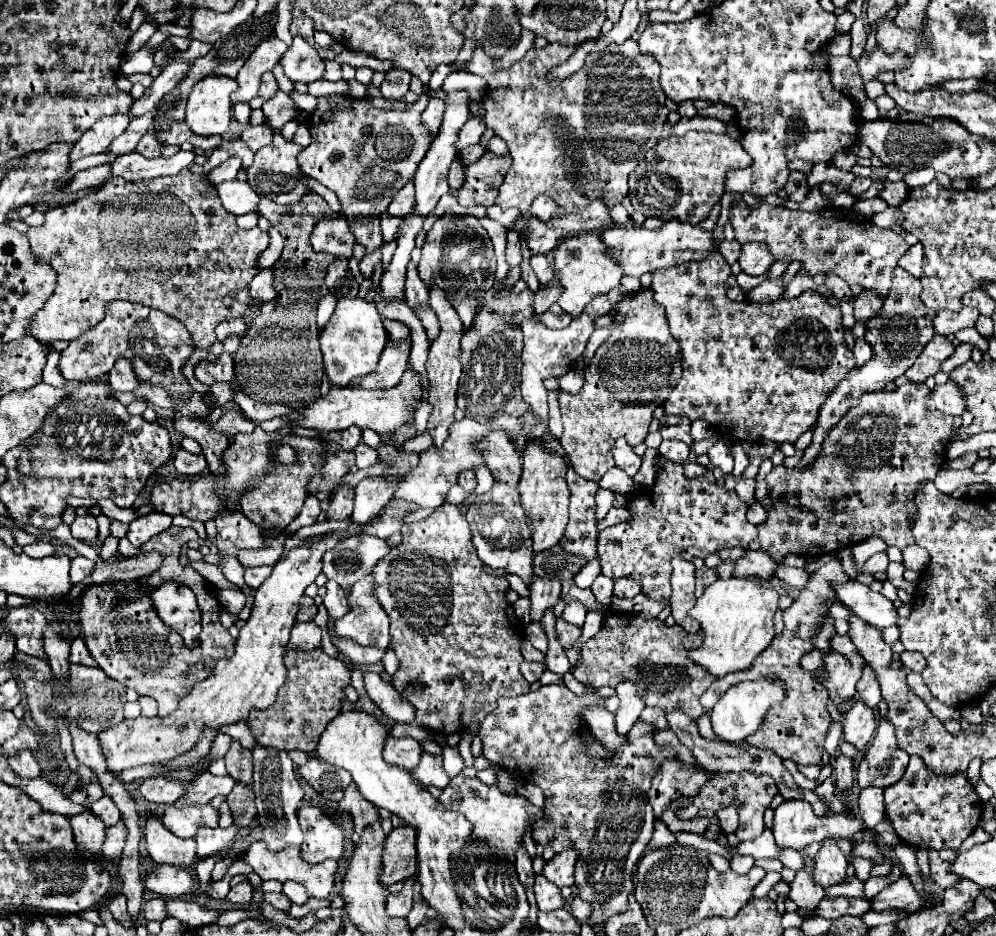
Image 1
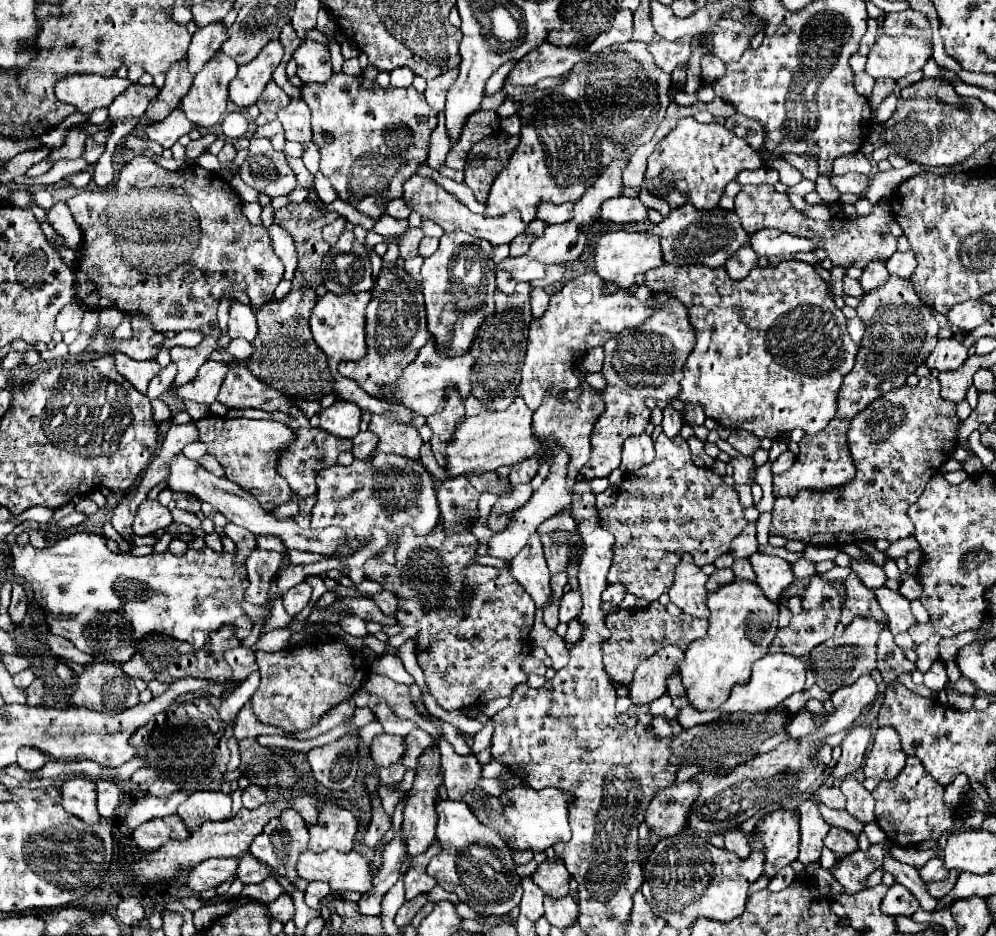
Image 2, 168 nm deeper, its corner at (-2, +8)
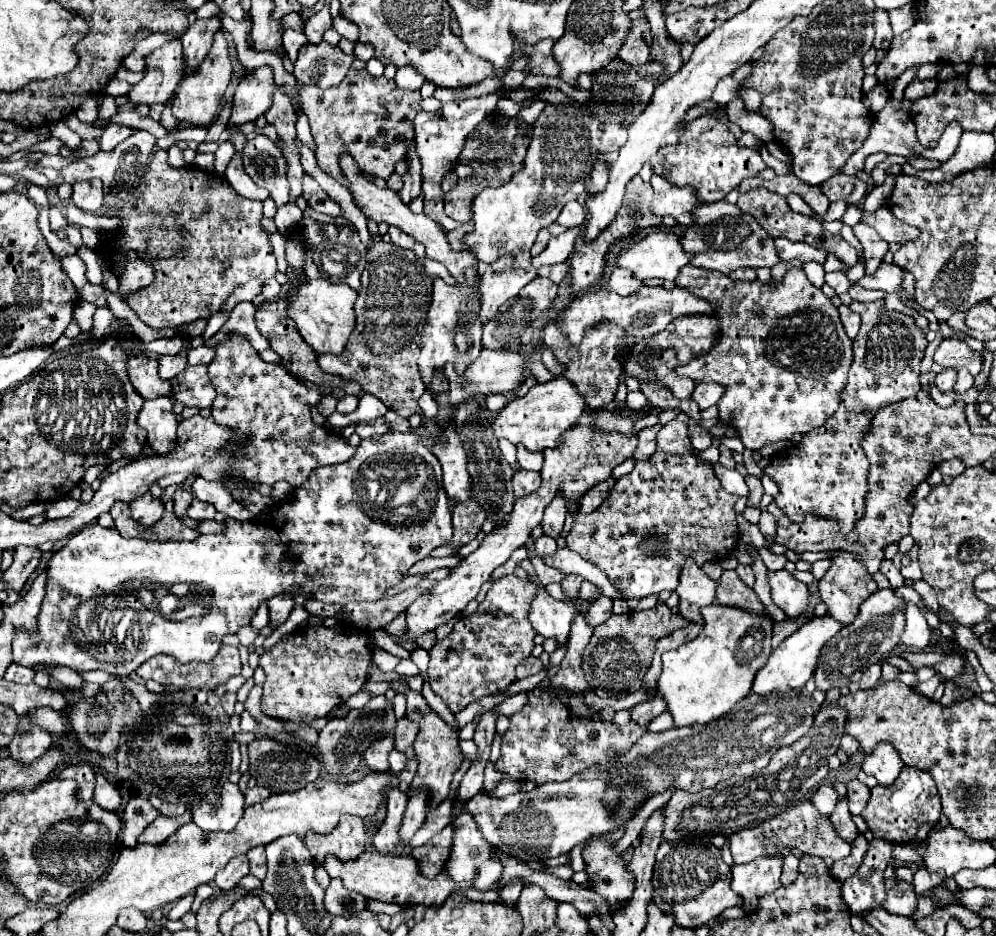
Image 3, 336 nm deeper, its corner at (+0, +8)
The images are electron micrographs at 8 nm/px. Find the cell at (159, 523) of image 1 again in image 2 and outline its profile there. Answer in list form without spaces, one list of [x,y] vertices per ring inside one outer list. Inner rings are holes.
[[[144,500],[136,510],[134,534],[148,536],[170,524],[172,524],[172,516],[166,506],[162,506],[158,500]]]

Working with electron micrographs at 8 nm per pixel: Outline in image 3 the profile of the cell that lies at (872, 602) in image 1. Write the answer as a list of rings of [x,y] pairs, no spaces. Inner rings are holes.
[[[906,602],[904,614],[906,614],[906,626],[904,626],[904,634],[900,636],[900,644],[928,648],[930,646],[930,626],[926,624],[926,618],[922,616],[920,608],[912,602]]]

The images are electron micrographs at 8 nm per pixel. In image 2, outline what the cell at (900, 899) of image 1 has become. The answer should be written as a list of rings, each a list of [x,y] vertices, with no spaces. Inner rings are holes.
[[[950,872],[948,880],[944,880],[944,882],[932,882],[932,884],[926,884],[926,886],[928,886],[928,892],[930,892],[934,898],[942,898],[944,894],[948,894],[948,892],[954,888],[954,884],[956,884],[958,876],[960,876],[960,874]]]

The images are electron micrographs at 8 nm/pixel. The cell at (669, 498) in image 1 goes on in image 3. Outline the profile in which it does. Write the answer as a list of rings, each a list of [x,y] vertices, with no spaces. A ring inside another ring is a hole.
[[[672,420],[658,432],[654,454],[648,460],[636,462],[630,474],[618,478],[608,498],[592,514],[578,514],[574,518],[572,532],[568,534],[568,548],[596,564],[624,598],[644,598],[650,594],[675,591],[687,558],[694,558],[704,566],[710,560],[722,560],[730,554],[738,540],[736,500],[736,494],[722,488],[712,466],[692,452],[686,424]]]

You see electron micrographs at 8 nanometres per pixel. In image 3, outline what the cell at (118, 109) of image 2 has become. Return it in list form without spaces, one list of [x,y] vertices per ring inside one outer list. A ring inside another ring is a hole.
[[[166,42],[150,56],[146,56],[146,76],[126,94],[132,104],[164,104],[176,92],[182,80],[182,46],[180,42]]]

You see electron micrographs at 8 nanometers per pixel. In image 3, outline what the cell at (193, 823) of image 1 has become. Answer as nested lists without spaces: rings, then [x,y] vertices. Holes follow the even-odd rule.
[[[228,782],[222,788],[220,804],[212,806],[206,800],[196,800],[192,804],[192,820],[206,832],[232,830],[244,814],[244,796],[236,784]]]

